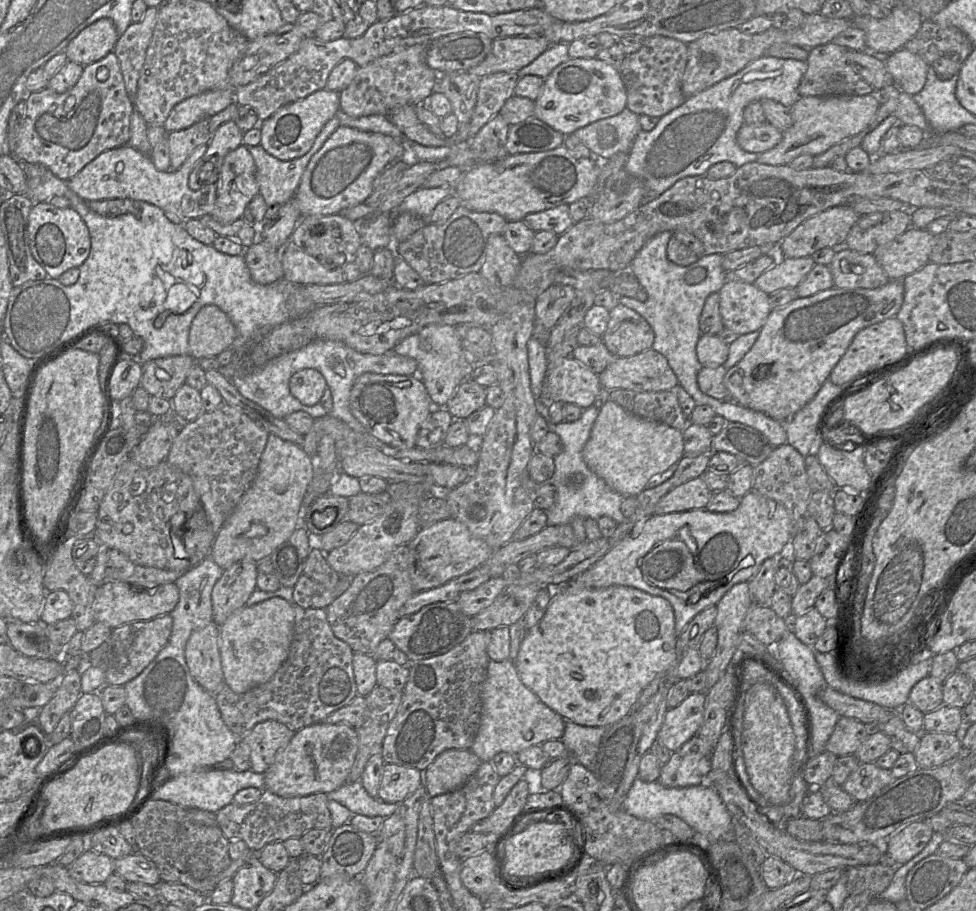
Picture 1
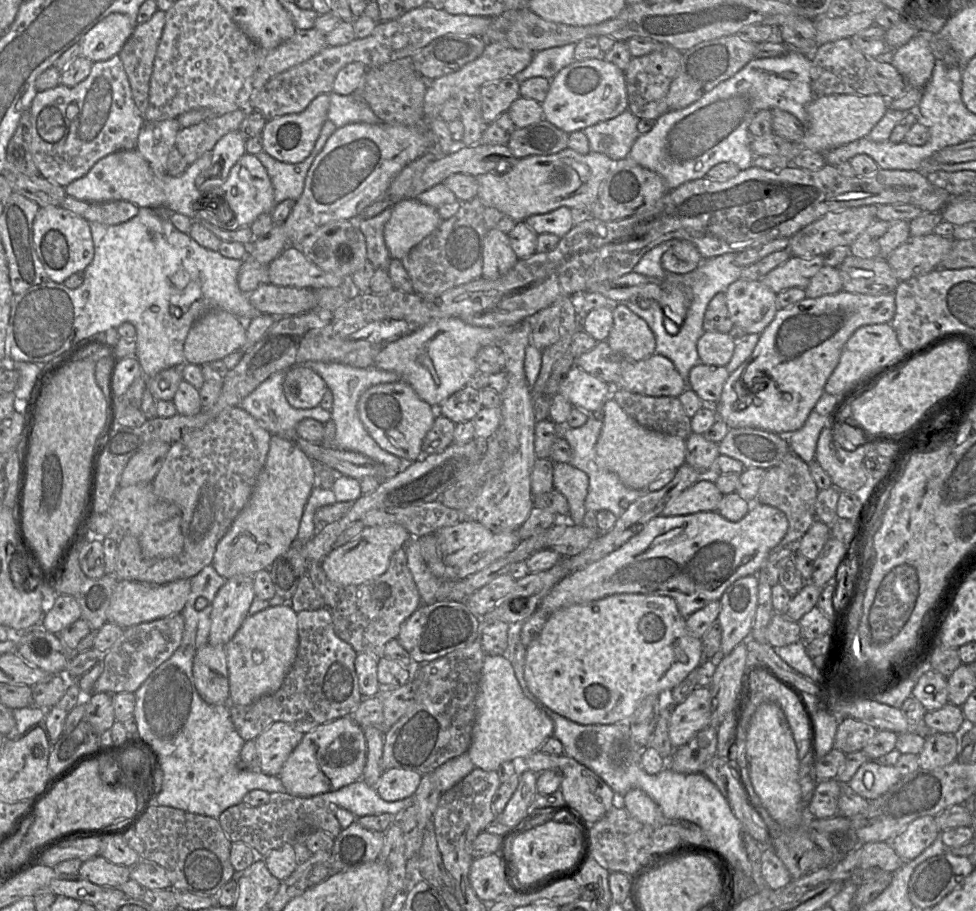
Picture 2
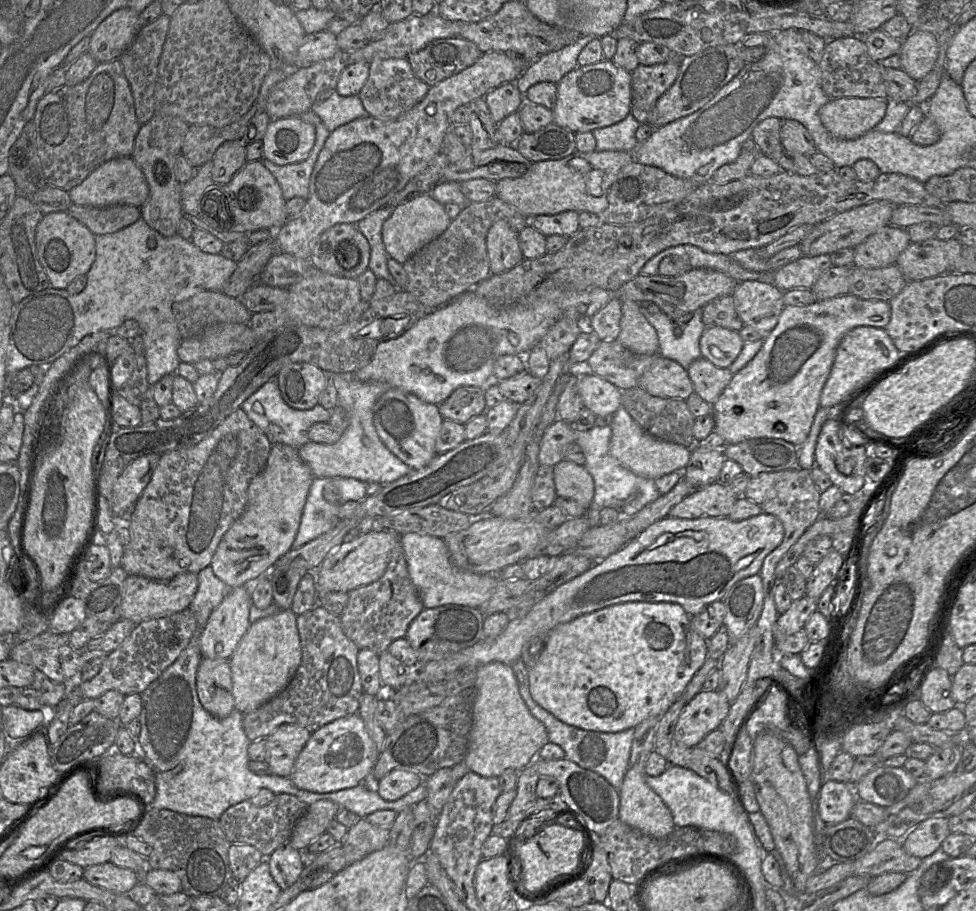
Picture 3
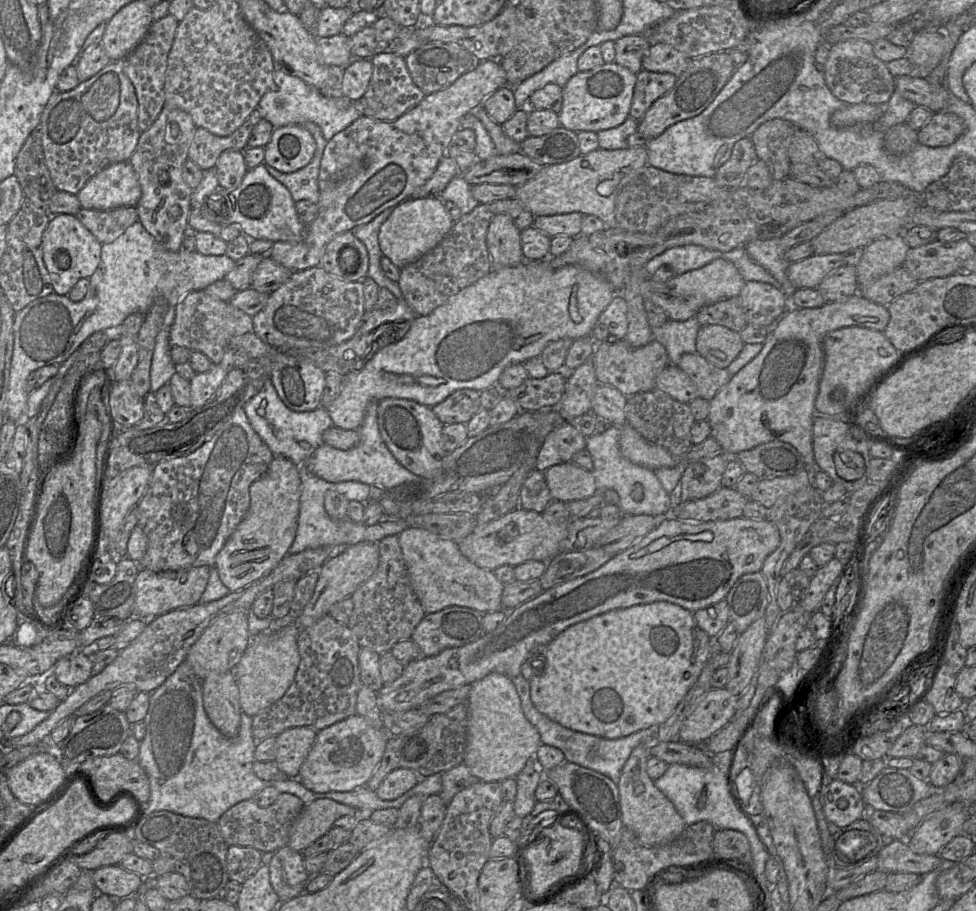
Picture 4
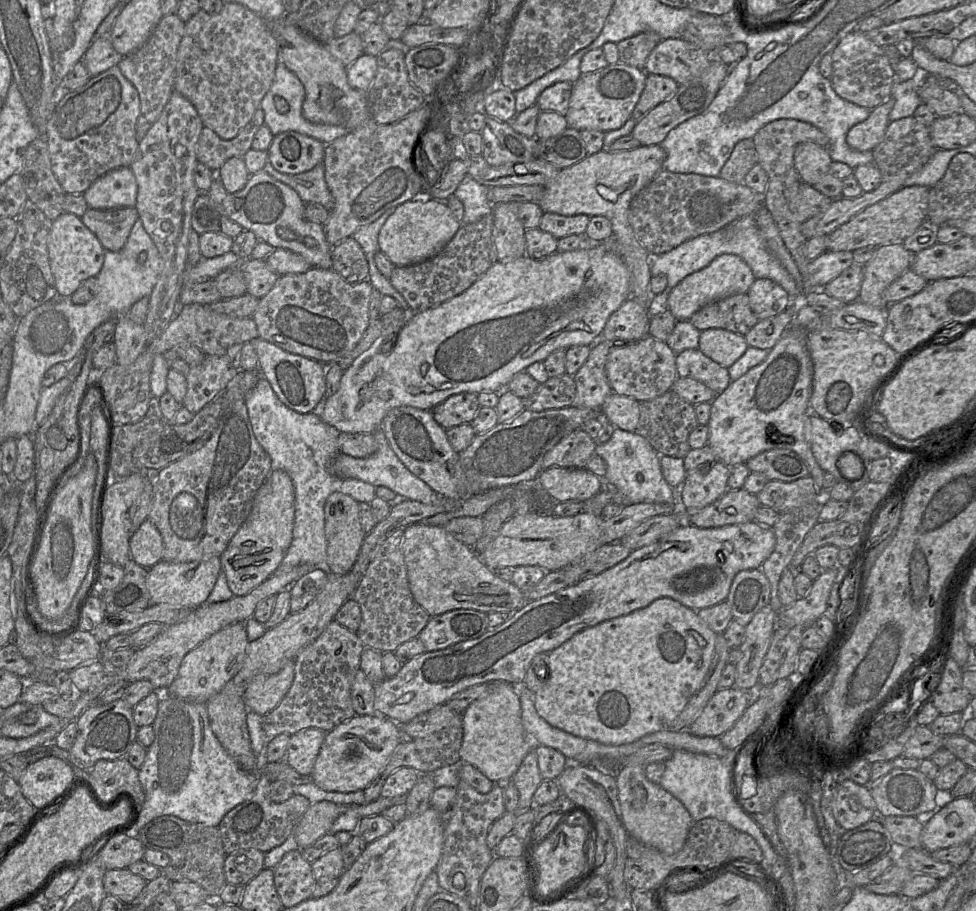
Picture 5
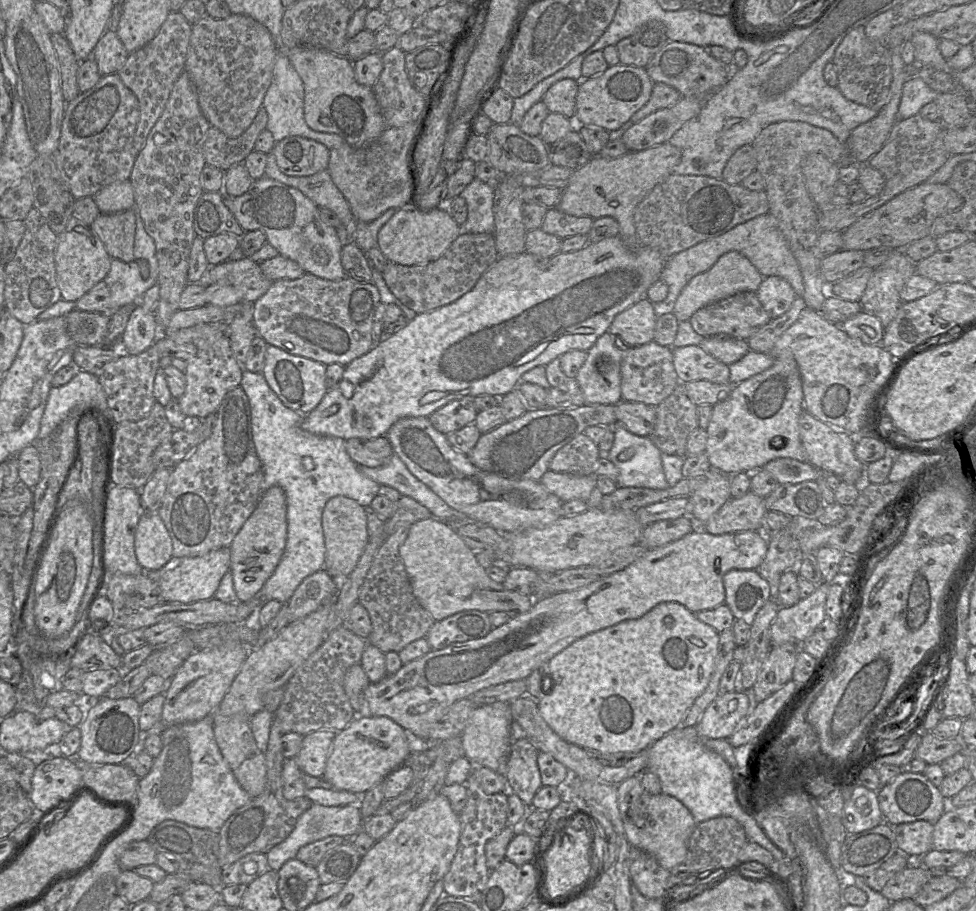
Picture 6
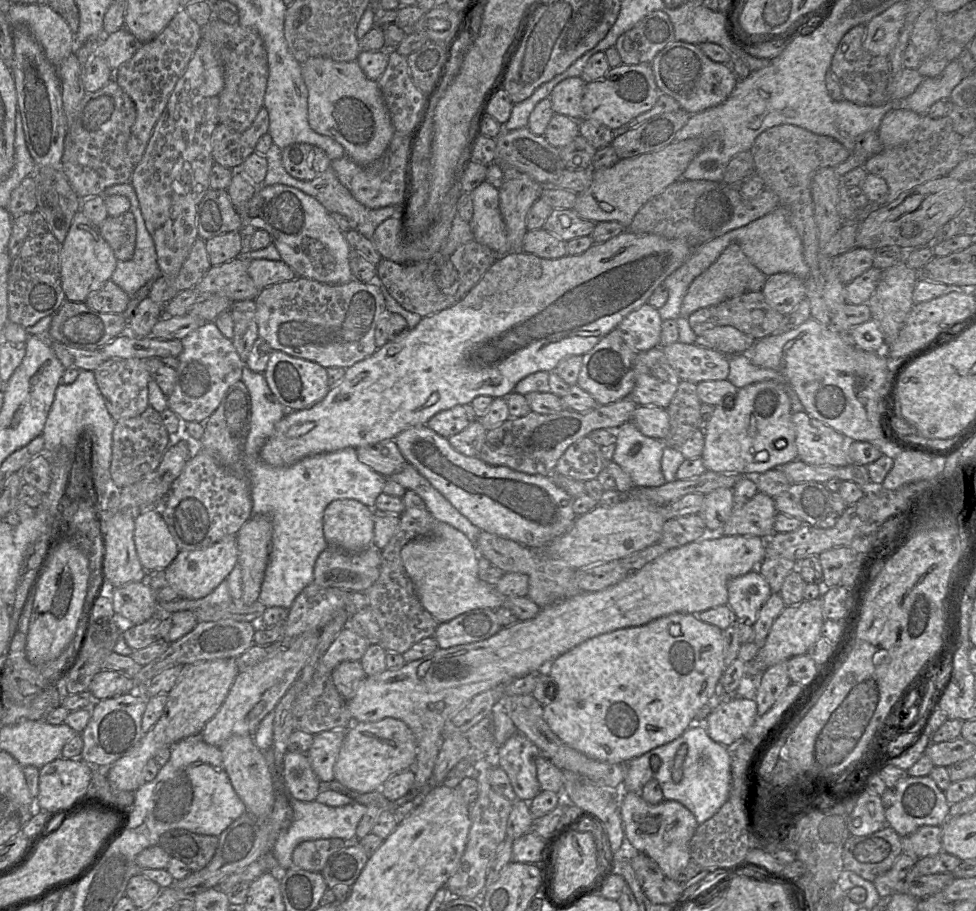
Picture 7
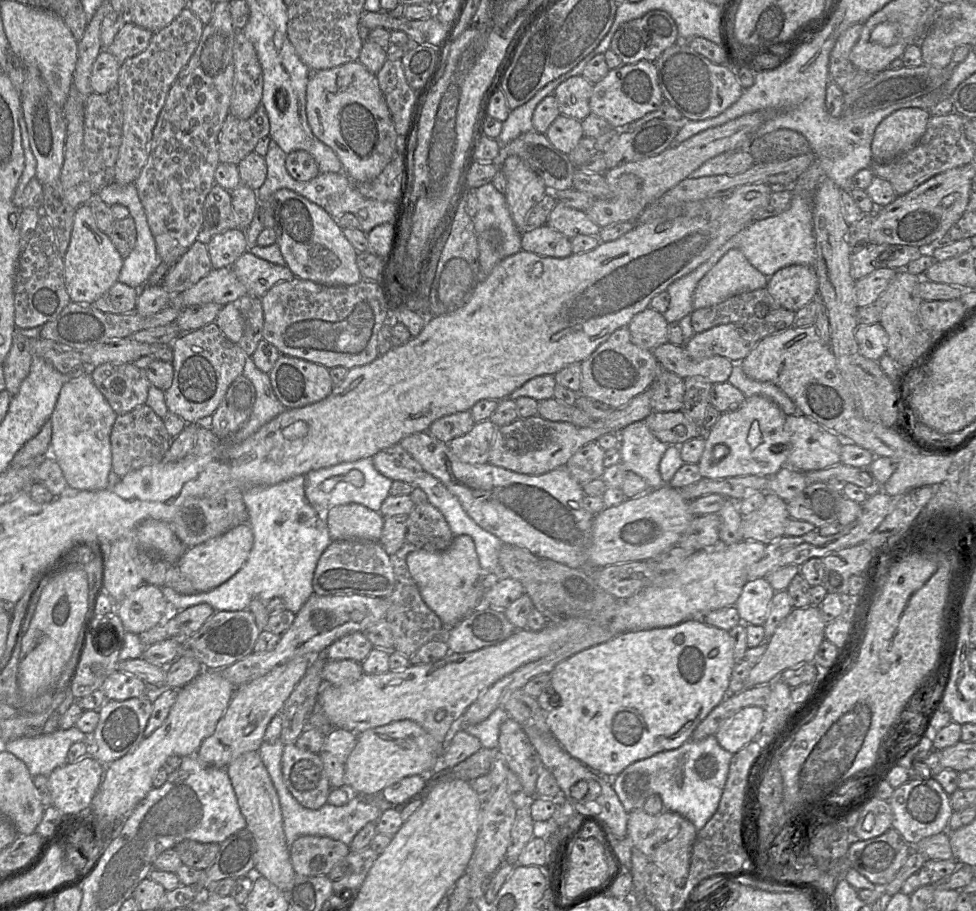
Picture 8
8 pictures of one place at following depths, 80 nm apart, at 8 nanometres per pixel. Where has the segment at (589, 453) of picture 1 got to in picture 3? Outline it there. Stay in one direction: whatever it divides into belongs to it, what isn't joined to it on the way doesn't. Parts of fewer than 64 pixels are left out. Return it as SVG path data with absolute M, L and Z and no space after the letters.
M623 406L611 416L612 429L609 451L621 465L635 475L655 480L674 471L682 473L687 465L691 448L657 439L645 432L629 415Z

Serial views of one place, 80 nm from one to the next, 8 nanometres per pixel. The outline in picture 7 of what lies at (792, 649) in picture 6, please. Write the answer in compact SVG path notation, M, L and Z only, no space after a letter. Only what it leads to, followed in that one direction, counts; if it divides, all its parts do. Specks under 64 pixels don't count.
M787 661L766 669L756 680L757 715L766 713L790 684Z

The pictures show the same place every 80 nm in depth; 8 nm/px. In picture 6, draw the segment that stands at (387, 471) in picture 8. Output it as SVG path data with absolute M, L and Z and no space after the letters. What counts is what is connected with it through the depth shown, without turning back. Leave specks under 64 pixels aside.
M386 435L371 438L350 438L345 440L345 448L357 465L379 467L392 455L393 448Z

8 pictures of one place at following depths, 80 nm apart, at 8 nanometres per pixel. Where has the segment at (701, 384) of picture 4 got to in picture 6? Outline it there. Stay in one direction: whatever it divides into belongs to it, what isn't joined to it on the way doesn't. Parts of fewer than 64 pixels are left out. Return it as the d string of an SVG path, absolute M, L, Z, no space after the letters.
M700 345L672 347L672 354L673 365L681 383L697 380L729 383L728 365L708 354Z

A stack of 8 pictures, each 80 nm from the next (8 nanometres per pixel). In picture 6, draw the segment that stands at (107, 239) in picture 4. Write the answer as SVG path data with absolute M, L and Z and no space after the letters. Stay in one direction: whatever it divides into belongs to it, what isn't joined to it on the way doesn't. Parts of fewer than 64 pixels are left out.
M133 209L100 215L90 224L111 258L123 262L134 260L136 217Z

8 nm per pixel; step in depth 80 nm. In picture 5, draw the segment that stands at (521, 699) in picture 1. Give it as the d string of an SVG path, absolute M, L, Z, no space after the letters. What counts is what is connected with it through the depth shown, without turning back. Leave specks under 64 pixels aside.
M495 681L490 684L488 694L469 705L462 716L463 740L460 760L476 767L495 784L511 781L524 757L538 745L525 731L521 720L521 705L517 686L509 682Z

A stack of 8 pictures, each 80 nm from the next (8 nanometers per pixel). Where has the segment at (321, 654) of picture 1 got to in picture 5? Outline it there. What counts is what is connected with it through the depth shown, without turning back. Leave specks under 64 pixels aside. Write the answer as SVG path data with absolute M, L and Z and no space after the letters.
M336 620L328 624L311 644L295 659L293 683L279 705L262 716L262 728L267 742L273 737L294 734L307 728L328 732L348 721L354 715L351 701L351 685L360 669L360 659L365 648L361 639Z

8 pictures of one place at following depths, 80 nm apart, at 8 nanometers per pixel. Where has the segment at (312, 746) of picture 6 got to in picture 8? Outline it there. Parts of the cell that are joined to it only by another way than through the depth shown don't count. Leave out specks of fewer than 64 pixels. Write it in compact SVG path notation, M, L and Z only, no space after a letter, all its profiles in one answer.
M334 728L326 734L319 755L332 788L345 786L345 763L356 743L357 734L345 729Z

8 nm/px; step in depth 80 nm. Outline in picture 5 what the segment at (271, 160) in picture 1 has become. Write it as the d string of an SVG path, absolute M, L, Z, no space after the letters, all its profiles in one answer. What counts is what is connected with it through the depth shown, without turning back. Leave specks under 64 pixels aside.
M269 161L263 169L277 181L292 188L306 203L318 203L329 212L334 206L334 200L325 181L325 170L323 161L313 169L299 174L283 174L277 171Z

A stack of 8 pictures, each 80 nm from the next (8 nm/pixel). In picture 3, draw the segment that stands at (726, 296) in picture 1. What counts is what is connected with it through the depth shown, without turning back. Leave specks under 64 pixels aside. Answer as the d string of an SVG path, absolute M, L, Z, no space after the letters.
M746 280L736 284L731 296L743 324L768 334L785 307L783 293L773 283Z

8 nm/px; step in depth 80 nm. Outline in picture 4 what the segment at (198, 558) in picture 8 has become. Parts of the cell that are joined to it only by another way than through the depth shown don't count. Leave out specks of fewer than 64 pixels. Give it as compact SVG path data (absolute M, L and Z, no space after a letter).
M203 565L163 572L140 569L134 582L134 615L144 620L149 620L167 612L188 608L199 603L212 567L215 566Z

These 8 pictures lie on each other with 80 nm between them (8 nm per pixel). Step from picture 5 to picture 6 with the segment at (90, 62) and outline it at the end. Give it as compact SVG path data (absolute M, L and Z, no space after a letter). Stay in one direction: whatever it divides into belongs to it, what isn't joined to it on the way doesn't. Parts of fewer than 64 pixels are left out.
M106 30L97 42L91 57L97 63L102 76L117 73L129 55L116 31Z

